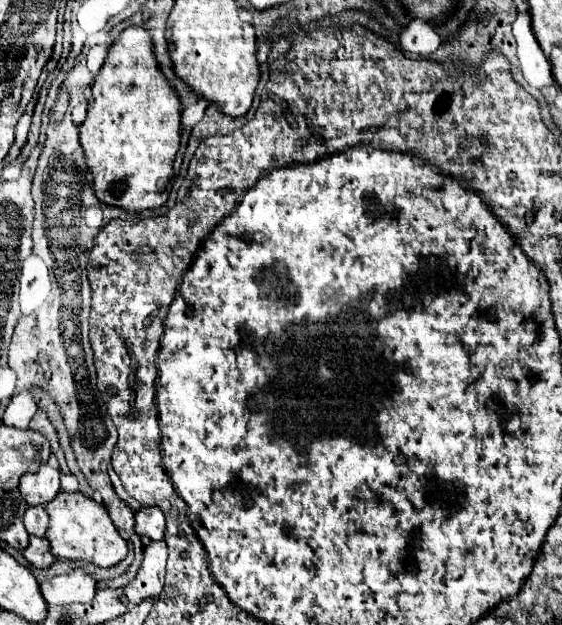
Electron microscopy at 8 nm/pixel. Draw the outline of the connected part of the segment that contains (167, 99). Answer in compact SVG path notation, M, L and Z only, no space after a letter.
M136 25L126 27L118 41L110 45L108 57L92 83L88 113L80 125L80 143L86 153L88 169L94 175L94 191L102 203L124 209L152 209L166 203L168 197L162 195L172 179L172 163L180 145L180 111L180 95L160 71L148 29Z

